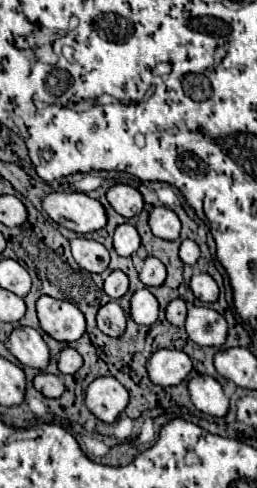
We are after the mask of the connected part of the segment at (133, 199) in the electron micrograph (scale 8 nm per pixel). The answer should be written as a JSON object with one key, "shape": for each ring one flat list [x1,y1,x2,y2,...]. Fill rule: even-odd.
{"shape":[[114,184,112,188,108,188,106,200,124,218,136,216,142,210,142,206,144,206,142,194,136,188,126,186,126,184]]}

